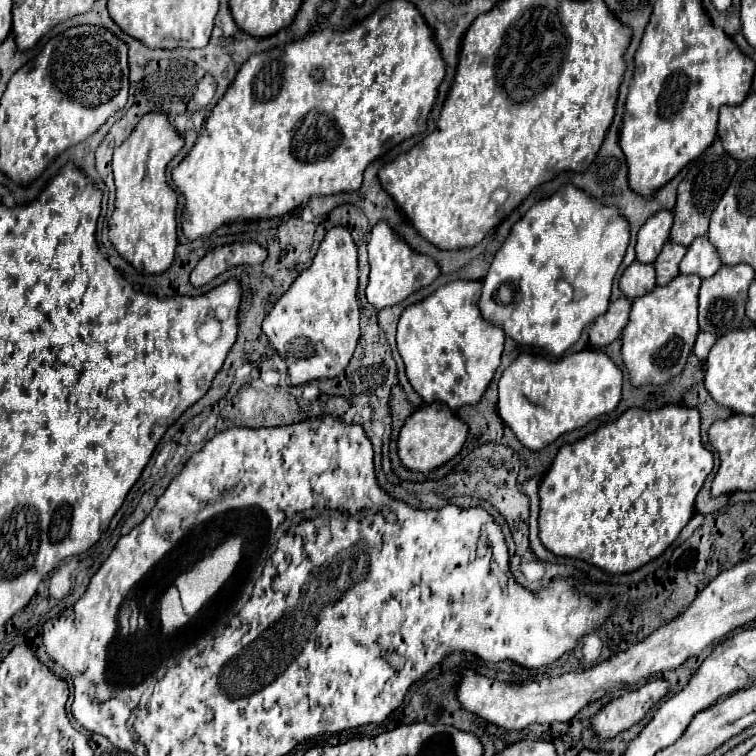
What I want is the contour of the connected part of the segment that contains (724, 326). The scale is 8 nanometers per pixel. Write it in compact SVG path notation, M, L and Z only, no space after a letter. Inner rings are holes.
M747 264L735 266L721 266L715 276L703 280L699 290L699 326L705 332L723 336L741 326L745 318L745 302L747 302L747 288L755 280L755 272Z

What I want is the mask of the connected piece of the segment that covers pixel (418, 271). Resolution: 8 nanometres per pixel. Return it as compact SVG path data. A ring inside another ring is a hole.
M379 222L371 228L371 238L369 238L367 250L369 250L369 266L371 266L369 284L367 284L367 300L377 310L403 302L409 294L417 292L423 286L429 286L439 276L439 266L435 264L435 260L411 250L391 230L391 226L387 222Z

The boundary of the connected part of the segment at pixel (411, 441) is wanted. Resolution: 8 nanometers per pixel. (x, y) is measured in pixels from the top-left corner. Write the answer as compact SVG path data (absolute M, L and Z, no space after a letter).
M433 402L417 408L403 424L397 438L397 452L401 464L413 472L429 472L449 462L465 444L467 424L461 422L443 402Z

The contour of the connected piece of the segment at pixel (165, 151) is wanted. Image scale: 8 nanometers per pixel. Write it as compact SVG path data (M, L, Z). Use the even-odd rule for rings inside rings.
M151 112L141 118L133 134L113 154L117 198L109 220L109 240L115 250L145 276L165 272L175 258L177 192L169 188L165 168L181 148L183 138L173 130L169 118L161 112Z

